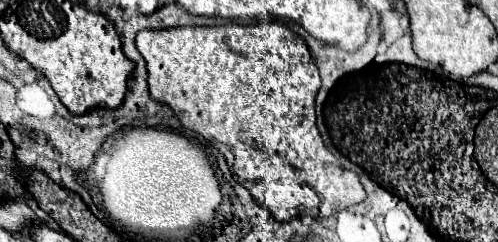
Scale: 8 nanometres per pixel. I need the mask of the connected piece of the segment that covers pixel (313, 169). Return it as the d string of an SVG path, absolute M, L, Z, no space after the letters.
M260 21L260 23L254 23L254 25L238 25L238 23L228 23L228 25L218 25L218 27L172 27L172 29L144 29L138 33L136 37L136 45L138 45L138 51L142 53L142 57L146 59L146 65L148 65L148 89L150 89L150 95L168 105L176 117L180 119L180 123L190 129L190 131L196 131L200 133L204 139L208 141L216 141L216 143L222 143L226 147L232 149L234 157L236 157L236 163L230 167L232 173L236 173L238 181L248 181L248 183L254 183L254 185L244 185L262 205L266 205L274 217L278 221L288 221L292 217L300 217L302 213L314 217L314 219L320 219L320 217L330 217L330 215L336 215L338 211L350 207L350 205L356 205L364 199L364 187L360 183L360 177L354 173L354 171L348 171L348 169L342 169L338 165L338 161L334 161L334 155L328 153L328 149L324 147L322 143L322 137L318 133L318 127L314 123L314 97L320 89L320 73L318 73L318 67L312 63L312 57L310 57L310 51L308 51L308 45L306 41L296 35L290 27L282 25L282 23L276 23L276 21Z

